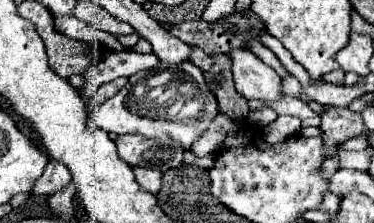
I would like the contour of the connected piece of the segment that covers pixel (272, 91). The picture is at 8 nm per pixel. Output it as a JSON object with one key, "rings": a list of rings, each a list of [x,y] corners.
{"rings":[[[238,49],[228,53],[232,57],[232,73],[236,89],[246,99],[260,99],[274,103],[282,97],[282,77],[266,63],[262,63],[252,51]]]}

